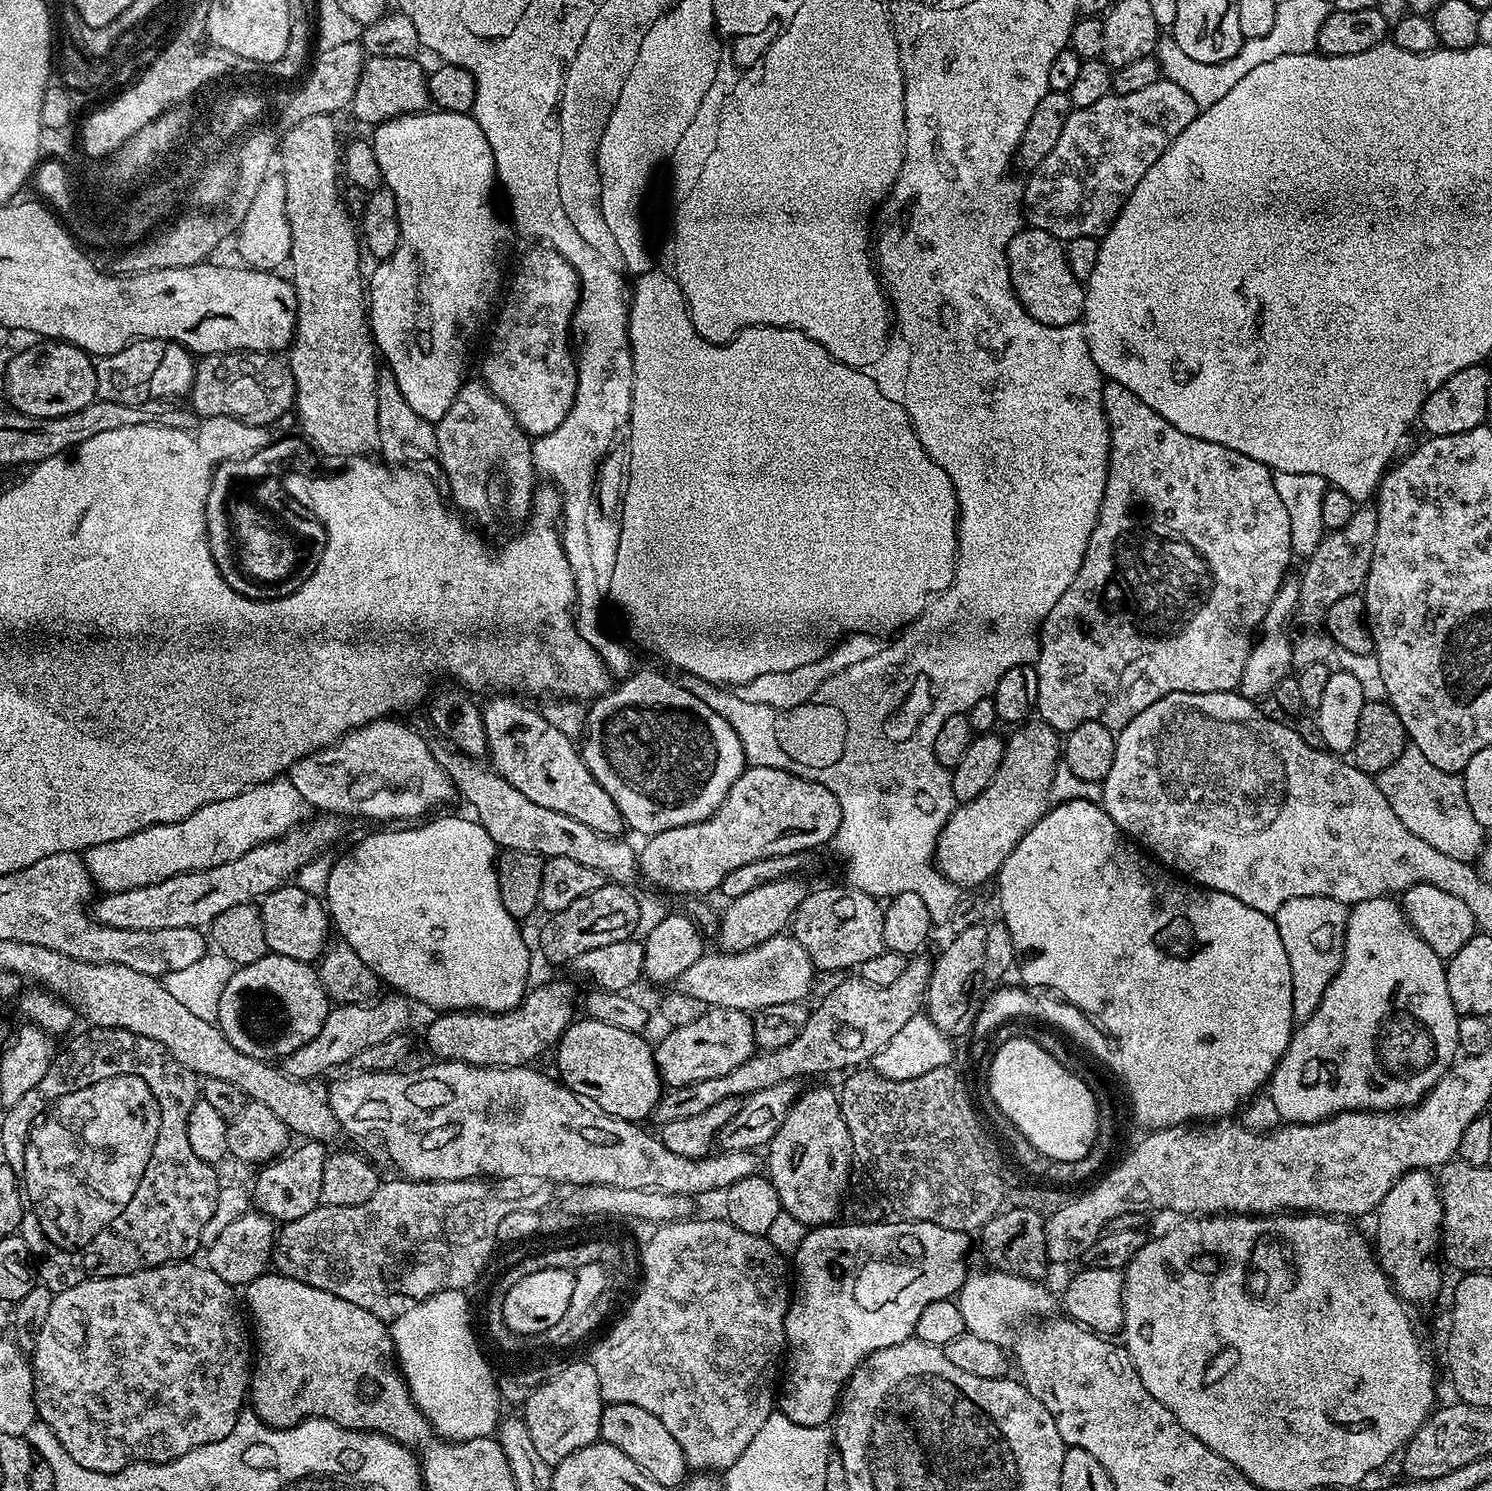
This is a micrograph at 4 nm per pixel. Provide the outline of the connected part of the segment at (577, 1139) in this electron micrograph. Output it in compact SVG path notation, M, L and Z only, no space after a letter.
M445 1060L443 1062L432 1062L429 1068L420 1068L417 1072L404 1072L405 1070L393 1070L390 1072L361 1072L359 1070L353 1071L353 1076L348 1076L345 1080L336 1080L332 1084L332 1089L326 1092L326 1099L330 1107L334 1110L336 1115L336 1123L341 1129L344 1128L348 1132L353 1132L356 1136L381 1136L384 1139L384 1144L388 1147L388 1156L396 1163L397 1173L403 1174L409 1180L471 1180L473 1178L499 1178L502 1176L517 1176L518 1174L534 1174L534 1178L546 1178L552 1181L553 1185L560 1186L560 1184L568 1184L567 1186L579 1186L581 1184L601 1184L602 1186L617 1186L622 1189L658 1189L661 1192L670 1192L676 1195L686 1195L692 1198L692 1164L694 1159L684 1158L681 1155L673 1154L670 1150L667 1150L666 1146L661 1143L659 1137L656 1137L644 1132L641 1125L634 1123L633 1121L619 1120L616 1116L607 1116L602 1111L597 1111L595 1107L589 1106L581 1097L576 1093L570 1091L559 1079L553 1078L551 1080L548 1076L543 1076L540 1072L535 1072L535 1067L521 1066L518 1068L501 1068L499 1066L493 1066L490 1068L473 1068L471 1064L463 1064L460 1060Z

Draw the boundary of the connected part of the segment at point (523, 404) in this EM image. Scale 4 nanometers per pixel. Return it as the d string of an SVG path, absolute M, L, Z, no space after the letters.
M532 252L532 256L524 260L520 276L516 276L516 288L512 288L512 296L508 296L504 320L496 324L496 340L492 340L489 352L481 355L479 379L492 396L510 410L516 425L532 438L558 430L576 397L577 361L574 354L564 348L564 324L568 324L572 300L576 300L576 276L568 272L568 264L564 264L564 260L556 260L556 256L540 256L540 252Z

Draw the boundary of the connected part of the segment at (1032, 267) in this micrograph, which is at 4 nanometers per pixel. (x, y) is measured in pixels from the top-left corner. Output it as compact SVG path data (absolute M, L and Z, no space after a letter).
M1021 227L1008 243L1008 273L1012 289L1024 311L1046 326L1061 328L1077 323L1084 314L1084 284L1074 274L1064 258L1064 244L1046 230Z

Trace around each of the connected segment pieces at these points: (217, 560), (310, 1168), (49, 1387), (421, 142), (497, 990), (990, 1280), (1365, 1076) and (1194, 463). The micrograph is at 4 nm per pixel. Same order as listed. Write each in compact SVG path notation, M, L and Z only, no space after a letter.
M292 434L280 438L283 444L300 444L300 452L296 452L296 460L288 460L288 452L280 452L280 456L272 456L272 464L268 464L268 472L232 472L232 468L248 468L248 464L252 464L252 456L240 460L228 460L226 463L217 465L212 474L210 492L207 494L206 506L204 513L206 514L207 528L207 545L210 546L210 556L214 560L214 564L218 566L218 572L222 574L223 581L236 593L242 593L244 597L252 600L269 600L273 599L273 595L269 588L266 590L258 590L251 581L245 579L243 572L239 569L234 555L234 544L231 539L231 519L228 509L226 510L226 502L230 492L230 486L235 482L257 482L263 478L272 476L283 477L284 472L294 472L300 474L302 472L311 473L316 460L318 461L315 449L304 439L304 437Z
M310 1140L301 1145L301 1148L293 1147L287 1154L263 1165L256 1181L250 1184L250 1200L255 1211L273 1222L303 1218L322 1203L322 1172L329 1153L319 1140Z
M173 1262L162 1264L158 1268L146 1268L143 1272L131 1272L128 1276L107 1276L104 1280L87 1280L70 1290L53 1295L50 1315L46 1318L46 1322L42 1322L42 1326L36 1329L36 1348L30 1353L32 1373L34 1374L36 1415L46 1426L50 1426L50 1430L54 1430L54 1434L58 1434L58 1442L62 1442L62 1450L66 1450L66 1454L70 1454L70 1458L74 1458L74 1462L78 1462L78 1466L86 1466L86 1470L91 1472L120 1472L131 1464L143 1464L145 1462L149 1464L169 1464L172 1460L182 1458L198 1446L206 1446L210 1442L218 1442L222 1438L226 1438L226 1434L230 1434L230 1430L234 1430L234 1426L240 1421L240 1414L245 1411L246 1397L250 1392L250 1352L248 1356L250 1328L246 1323L246 1316L242 1308L242 1313L240 1313L240 1308L236 1305L236 1296L232 1293L235 1292L233 1285L228 1284L222 1278L218 1278L218 1274L214 1274L214 1270L203 1263L200 1263L201 1265L192 1263L196 1262Z
M425 110L415 116L400 116L396 120L388 120L385 124L375 125L370 143L374 154L378 154L378 166L384 175L384 184L394 194L396 209L398 210L398 222L400 223L400 241L394 250L394 254L388 260L381 260L375 265L372 272L372 284L367 285L366 311L370 321L372 339L378 349L379 355L386 363L387 371L394 374L398 384L398 390L402 392L402 398L406 400L410 410L418 414L423 420L438 421L444 417L446 410L454 402L454 398L460 393L460 388L466 383L464 367L468 364L468 347L477 339L481 316L486 315L488 300L492 300L492 292L496 293L499 286L496 283L496 260L500 256L502 246L502 232L506 229L505 221L496 217L492 209L492 188L497 187L496 163L494 154L490 150L490 142L486 142L486 134L482 126L478 126L475 116L467 113L452 113L439 110Z
M469 818L469 820L432 820L429 824L424 824L421 828L404 828L408 826L400 826L397 832L376 832L373 836L368 836L365 840L360 840L344 857L341 858L337 864L333 863L328 870L328 891L326 893L326 907L331 920L336 928L340 931L339 939L351 946L354 950L354 954L358 954L358 958L362 958L362 962L366 962L366 966L370 966L370 970L375 974L377 981L389 984L393 993L408 997L409 1001L415 1002L417 1005L425 1004L428 1008L437 1008L437 1013L443 1014L446 1012L463 1012L465 1010L475 1010L477 1012L490 1012L493 1014L499 1014L501 1012L511 1012L513 1008L520 1007L521 1000L526 995L526 987L524 983L528 980L528 971L532 968L532 952L528 949L528 944L524 941L524 936L520 932L515 932L512 929L514 925L514 919L511 914L503 910L496 910L496 912L484 912L484 868L491 869L495 865L498 855L498 849L496 844L490 838L490 834L486 834L486 830L475 819Z
M987 1270L988 1272L976 1272L967 1277L964 1285L958 1293L958 1303L962 1310L964 1327L974 1333L978 1338L986 1338L991 1344L1007 1345L1012 1332L1008 1327L1019 1316L1028 1316L1031 1312L1037 1312L1040 1318L1047 1317L1052 1308L1052 1296L1043 1287L1043 1283L1018 1278L1014 1274Z
M1375 896L1351 905L1348 913L1348 925L1344 931L1344 957L1340 968L1334 978L1326 986L1322 994L1322 1002L1314 1010L1310 1019L1303 1021L1293 1031L1292 1040L1288 1043L1287 1050L1282 1054L1278 1066L1272 1071L1270 1077L1270 1095L1274 1098L1274 1106L1278 1106L1281 1121L1294 1124L1315 1124L1318 1120L1326 1120L1336 1116L1339 1112L1394 1112L1408 1110L1420 1103L1428 1091L1452 1067L1458 1056L1458 1024L1460 1016L1456 1011L1454 1002L1450 998L1450 990L1446 986L1448 969L1445 961L1410 926L1404 916L1404 909L1395 899L1388 896Z
M1108 380L1102 390L1102 406L1104 407L1104 417L1107 418L1110 429L1108 437L1108 477L1106 478L1106 490L1102 494L1102 506L1094 530L1090 534L1090 542L1082 566L1078 570L1074 582L1070 582L1070 590L1066 590L1066 594L1062 594L1062 598L1058 598L1058 602L1054 602L1054 610L1050 610L1050 614L1046 614L1046 618L1040 624L1040 653L1034 665L1038 674L1038 698L1036 699L1035 711L1038 716L1040 712L1039 719L1043 723L1050 725L1058 734L1072 732L1078 726L1082 726L1084 720L1102 722L1102 726L1106 726L1111 732L1118 734L1135 716L1142 714L1142 710L1146 710L1146 706L1154 706L1154 702L1158 702L1166 694L1174 694L1175 692L1231 692L1239 689L1242 670L1246 670L1248 655L1252 649L1254 637L1257 635L1262 618L1266 614L1266 610L1270 610L1270 602L1274 602L1278 590L1289 575L1288 567L1291 566L1292 559L1294 559L1290 514L1286 514L1286 506L1282 502L1282 498L1278 498L1278 490L1274 486L1274 478L1272 477L1273 469L1268 468L1254 458L1246 458L1246 454L1238 454L1238 450L1218 446L1218 442L1206 442L1202 438L1182 434L1182 430L1178 430L1178 426L1166 422L1166 418L1162 418L1162 414L1150 410L1150 406L1146 406L1146 402L1142 402L1142 398L1130 394L1130 390L1126 390L1126 386L1122 386L1113 380Z

